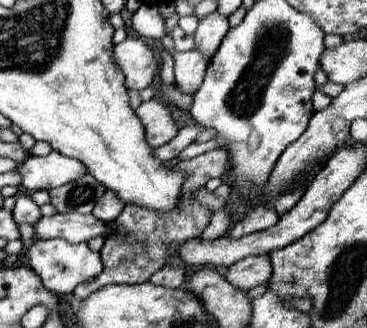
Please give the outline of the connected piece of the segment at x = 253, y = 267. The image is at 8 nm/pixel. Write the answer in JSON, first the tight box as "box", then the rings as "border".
{"box":[225,255,273,291],"border":[[[253,255],[253,257],[245,257],[245,259],[237,261],[235,265],[231,265],[225,279],[231,285],[249,291],[253,287],[265,285],[269,281],[271,273],[273,273],[271,257],[269,255]]]}

